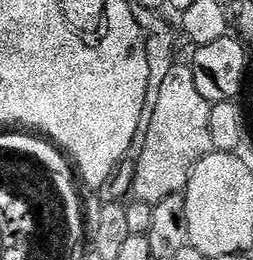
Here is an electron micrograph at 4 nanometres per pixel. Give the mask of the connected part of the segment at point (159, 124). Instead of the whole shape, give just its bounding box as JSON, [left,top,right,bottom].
[135,62,214,205]

